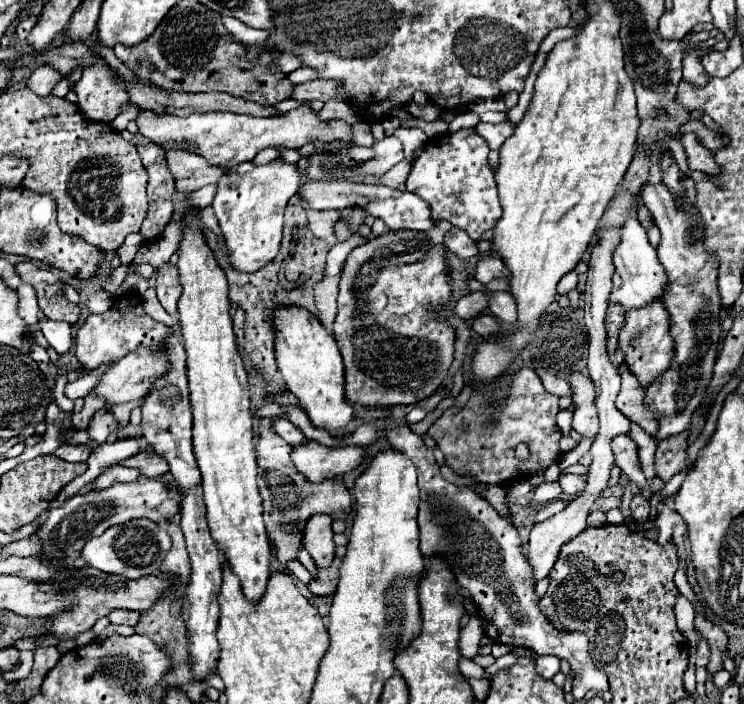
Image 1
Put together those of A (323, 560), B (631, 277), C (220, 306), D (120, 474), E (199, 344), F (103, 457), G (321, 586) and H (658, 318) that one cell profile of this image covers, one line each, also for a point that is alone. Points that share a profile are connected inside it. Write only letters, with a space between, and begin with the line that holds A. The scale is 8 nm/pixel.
A
B
C E
D
F
G
H

